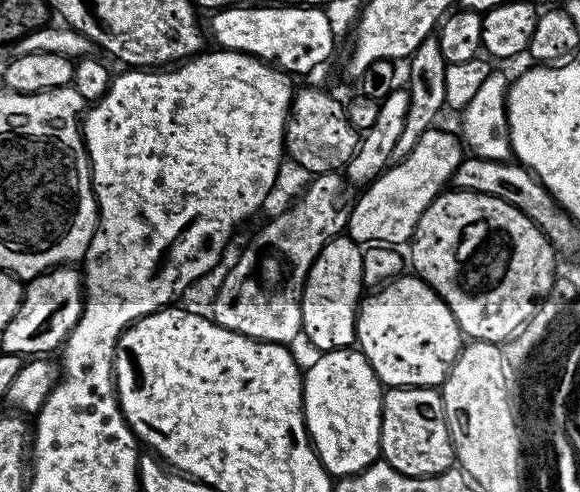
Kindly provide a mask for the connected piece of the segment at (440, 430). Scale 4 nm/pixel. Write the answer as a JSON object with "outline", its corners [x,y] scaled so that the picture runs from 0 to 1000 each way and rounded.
{"outline":[[[666,789],[659,799],[655,927],[698,967],[752,967],[784,941],[762,799],[755,789]]]}

